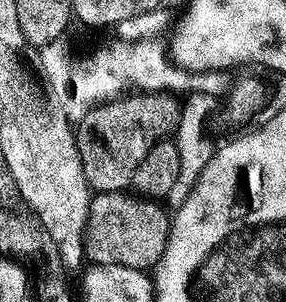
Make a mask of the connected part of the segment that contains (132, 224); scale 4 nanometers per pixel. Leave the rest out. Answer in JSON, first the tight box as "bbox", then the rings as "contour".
{"bbox":[84,191,172,273],"contour":[[[102,191],[92,195],[88,220],[84,226],[84,257],[89,264],[122,265],[148,273],[166,249],[172,228],[170,211],[163,202],[122,191]]]}

